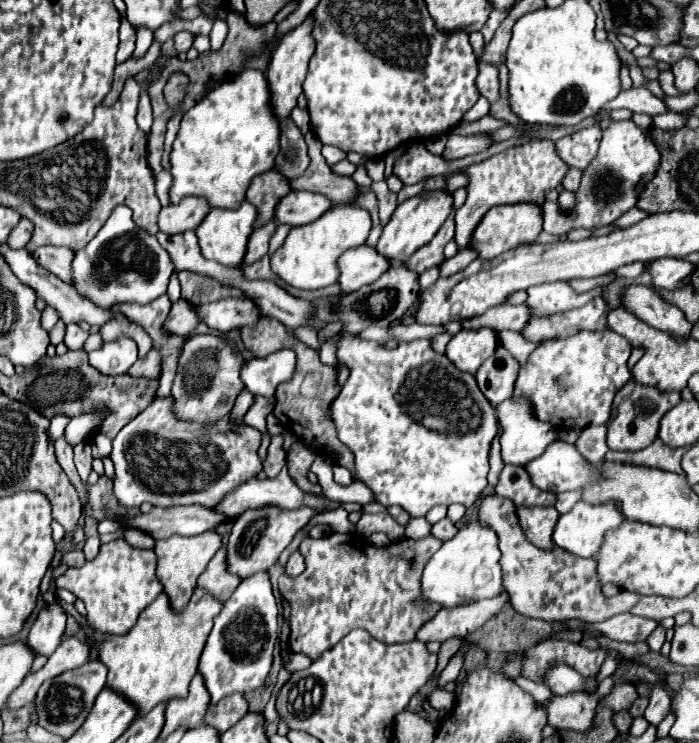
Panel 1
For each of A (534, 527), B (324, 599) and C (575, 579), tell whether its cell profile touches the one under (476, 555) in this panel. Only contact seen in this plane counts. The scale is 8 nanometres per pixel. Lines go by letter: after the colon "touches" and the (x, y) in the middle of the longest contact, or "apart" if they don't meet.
A: apart
B: touches (420, 579)
C: touches (497, 547)

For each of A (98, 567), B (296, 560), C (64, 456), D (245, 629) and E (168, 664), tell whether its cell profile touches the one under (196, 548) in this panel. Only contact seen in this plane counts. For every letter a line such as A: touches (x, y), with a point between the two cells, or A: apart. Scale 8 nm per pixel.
A: touches (155, 570)
B: apart
C: apart
D: apart
E: touches (171, 606)

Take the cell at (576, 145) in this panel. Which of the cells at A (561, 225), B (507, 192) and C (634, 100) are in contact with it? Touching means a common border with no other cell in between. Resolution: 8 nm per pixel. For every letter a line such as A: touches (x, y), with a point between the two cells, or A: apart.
A: touches (597, 151)
B: touches (561, 156)
C: apart

